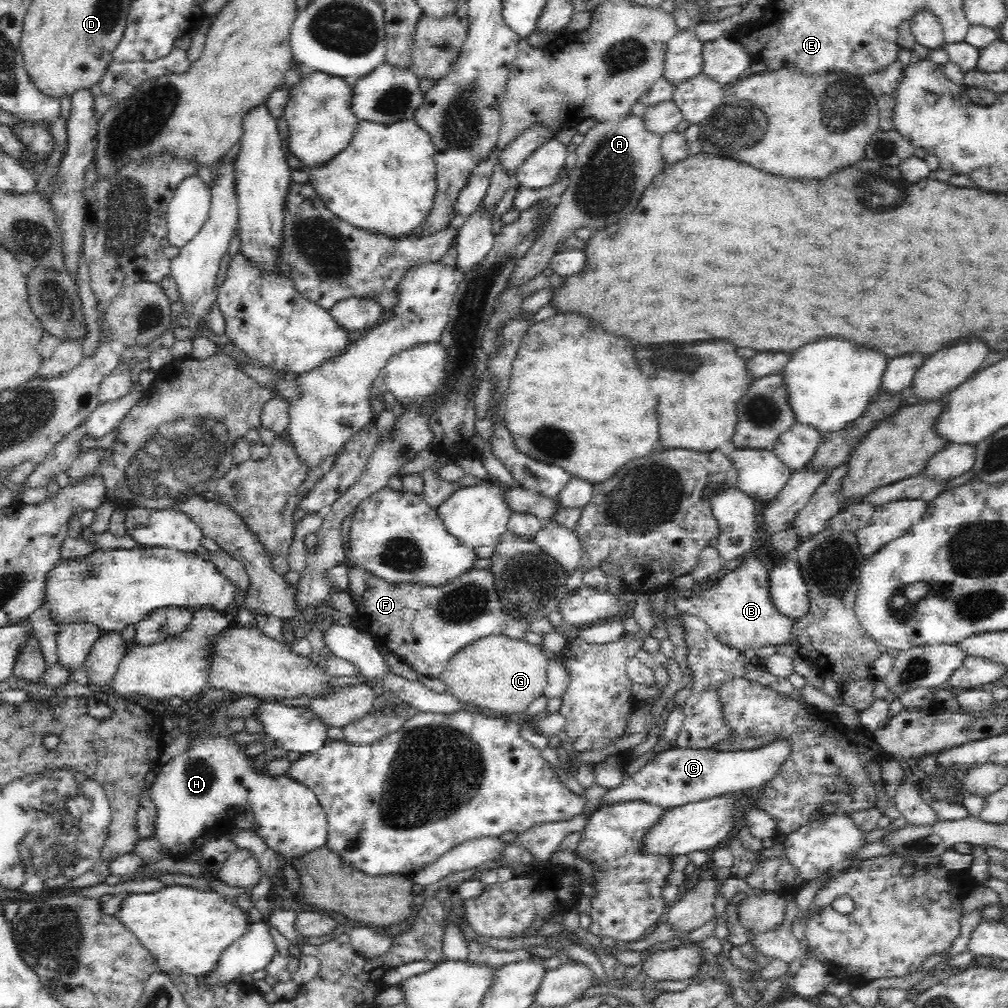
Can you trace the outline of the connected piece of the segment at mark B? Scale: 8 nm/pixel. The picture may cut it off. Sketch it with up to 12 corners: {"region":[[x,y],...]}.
{"region":[[754,555],[691,597],[701,618],[740,651],[792,644],[794,620],[777,611],[769,572]]}

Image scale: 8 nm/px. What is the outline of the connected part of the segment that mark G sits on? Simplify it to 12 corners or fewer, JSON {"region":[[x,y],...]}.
{"region":[[491,635],[456,652],[439,679],[462,703],[525,712],[548,661]]}

